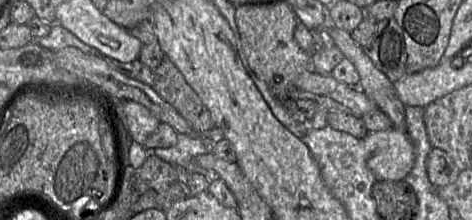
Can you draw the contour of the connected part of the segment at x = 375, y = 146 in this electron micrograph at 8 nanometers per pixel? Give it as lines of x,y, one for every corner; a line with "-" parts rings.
395,127
369,132
363,143
367,166
377,180
404,180
411,171
415,151
406,132

